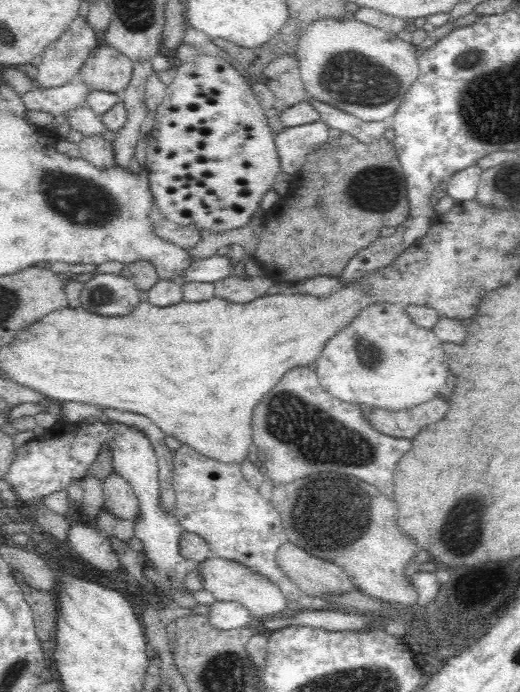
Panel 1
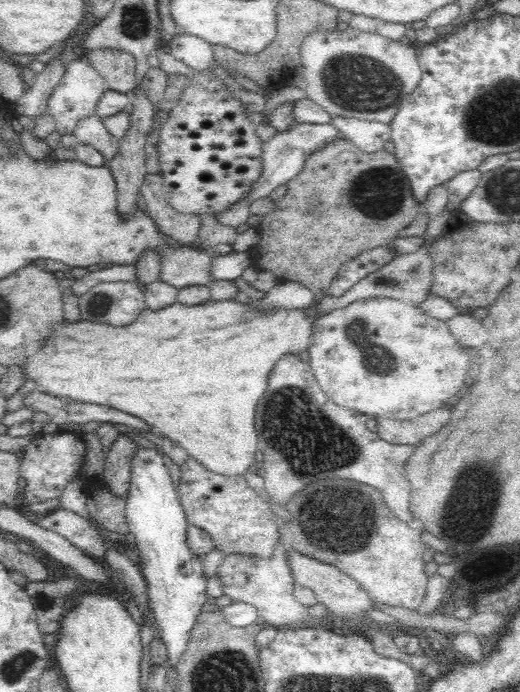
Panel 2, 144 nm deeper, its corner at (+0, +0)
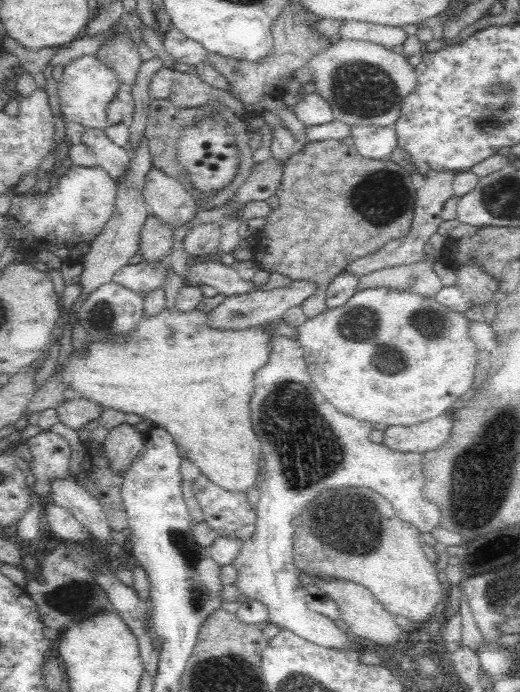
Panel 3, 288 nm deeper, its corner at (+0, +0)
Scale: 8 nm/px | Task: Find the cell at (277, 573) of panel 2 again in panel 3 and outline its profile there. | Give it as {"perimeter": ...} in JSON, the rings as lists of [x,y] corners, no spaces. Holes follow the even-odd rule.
{"perimeter":[[[272,336],[268,340],[268,364],[254,374],[254,392],[250,396],[250,420],[262,446],[266,474],[260,478],[260,502],[256,510],[256,530],[234,558],[238,572],[236,586],[240,594],[260,600],[268,606],[270,622],[322,648],[348,652],[358,650],[356,638],[342,632],[336,622],[318,614],[306,604],[306,590],[296,580],[294,532],[292,520],[314,504],[324,490],[332,488],[370,488],[394,508],[400,520],[414,524],[420,534],[440,526],[442,512],[438,504],[424,498],[424,464],[420,454],[398,454],[384,444],[370,442],[374,424],[338,414],[324,402],[308,374],[304,348],[300,340]]]}

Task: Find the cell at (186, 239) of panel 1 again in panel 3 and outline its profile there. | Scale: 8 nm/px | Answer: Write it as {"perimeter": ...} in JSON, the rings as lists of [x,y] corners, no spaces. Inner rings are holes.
{"perimeter":[[[150,168],[146,174],[144,200],[160,220],[174,228],[192,220],[198,212],[188,188],[158,168]]]}

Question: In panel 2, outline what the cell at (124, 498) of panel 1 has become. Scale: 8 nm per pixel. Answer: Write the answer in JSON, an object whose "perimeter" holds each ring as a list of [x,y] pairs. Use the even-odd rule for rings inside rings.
{"perimeter":[[[120,434],[116,440],[112,440],[102,476],[106,488],[110,488],[112,494],[118,494],[122,498],[128,496],[132,482],[132,464],[138,452],[140,452],[138,442],[134,442],[128,434]]]}

